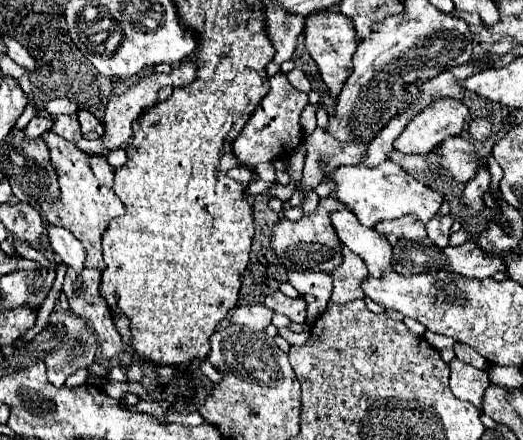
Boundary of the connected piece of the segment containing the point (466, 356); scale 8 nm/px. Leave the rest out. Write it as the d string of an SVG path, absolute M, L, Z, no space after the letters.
M455 343L453 345L453 351L455 351L457 359L461 359L463 363L469 363L469 365L473 365L477 369L485 369L487 367L487 361L473 347L469 347L465 343Z

